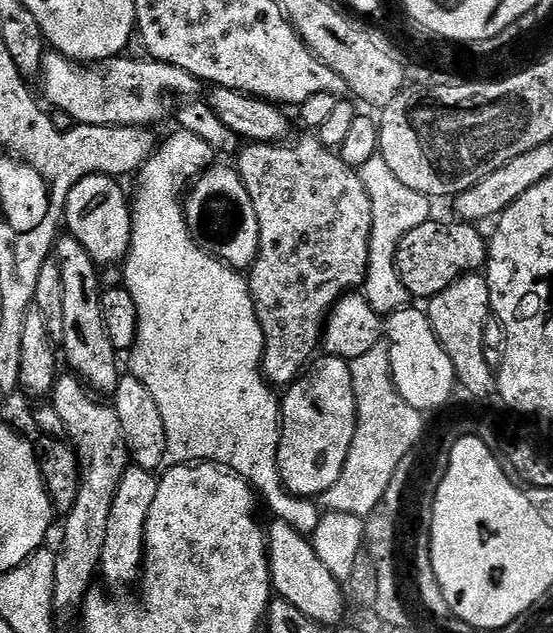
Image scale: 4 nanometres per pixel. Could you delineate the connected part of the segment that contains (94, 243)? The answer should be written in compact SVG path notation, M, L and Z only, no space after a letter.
M94 173L91 177L81 179L69 191L65 210L65 229L99 267L115 267L126 258L131 249L131 206L129 193L122 189L114 177L105 177Z

